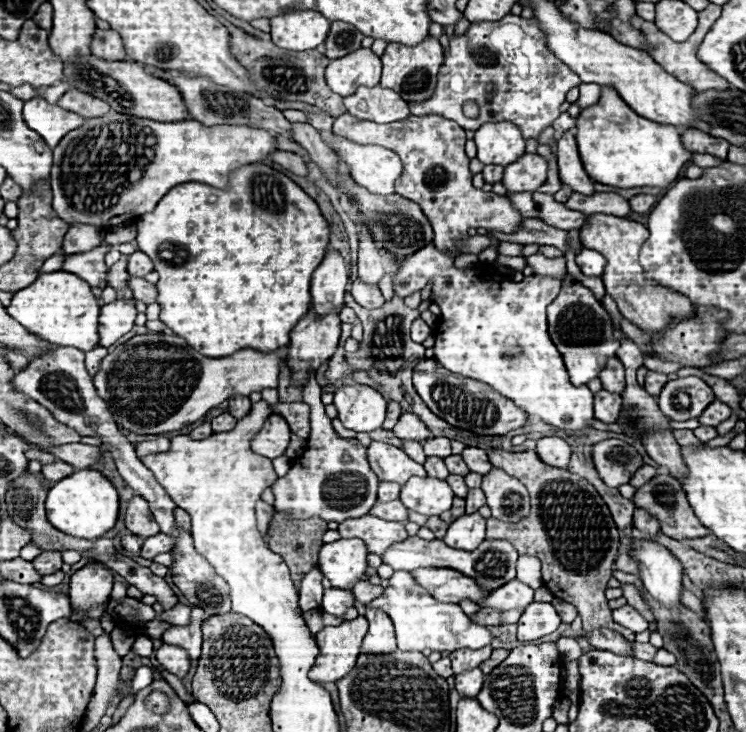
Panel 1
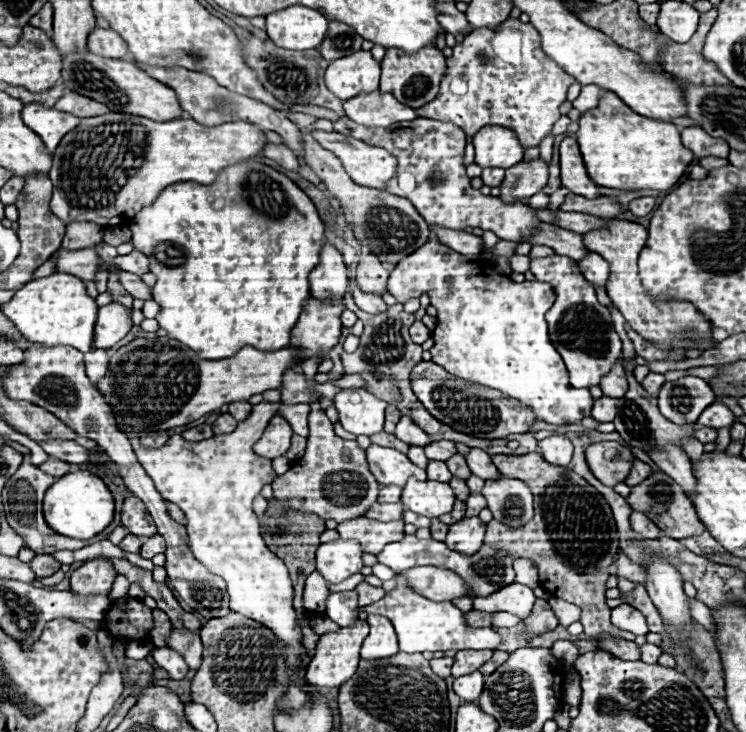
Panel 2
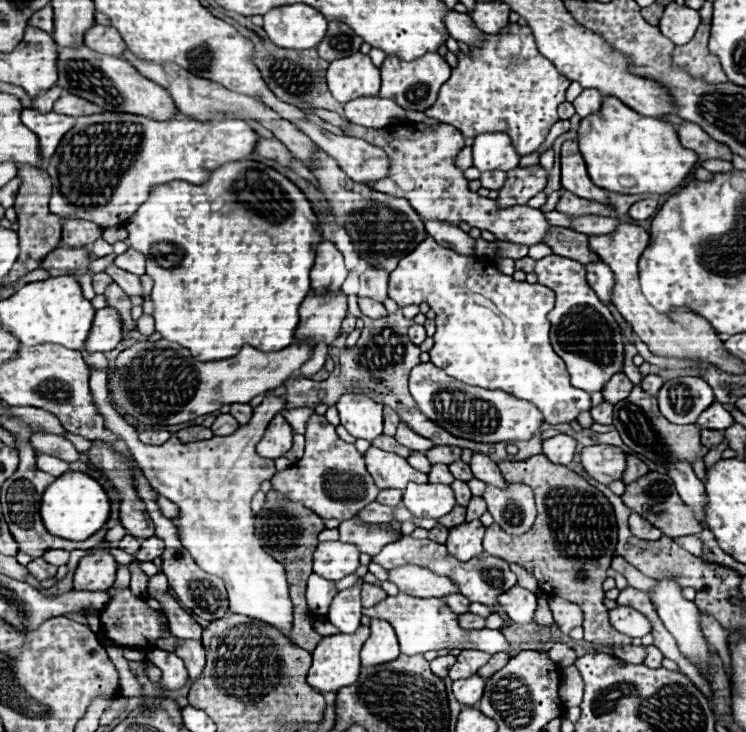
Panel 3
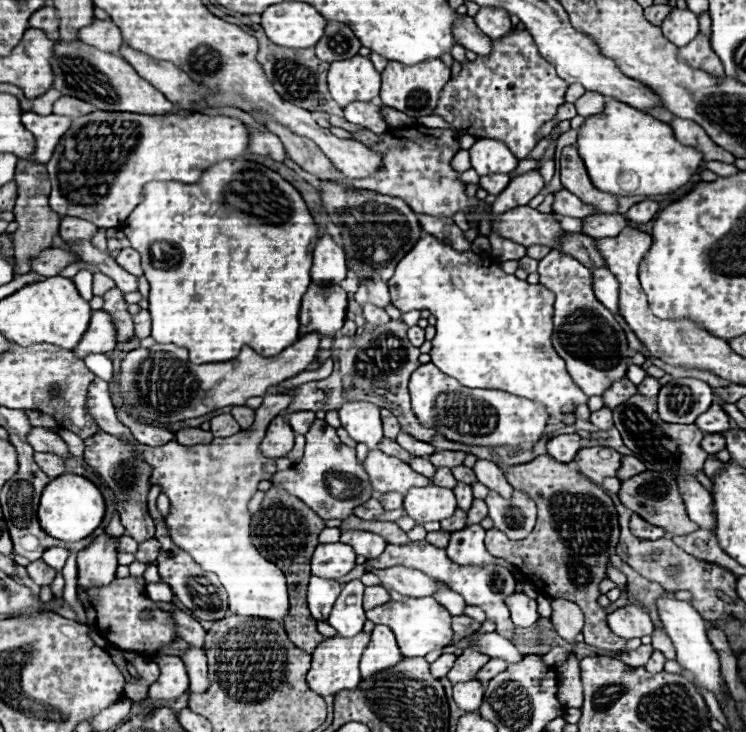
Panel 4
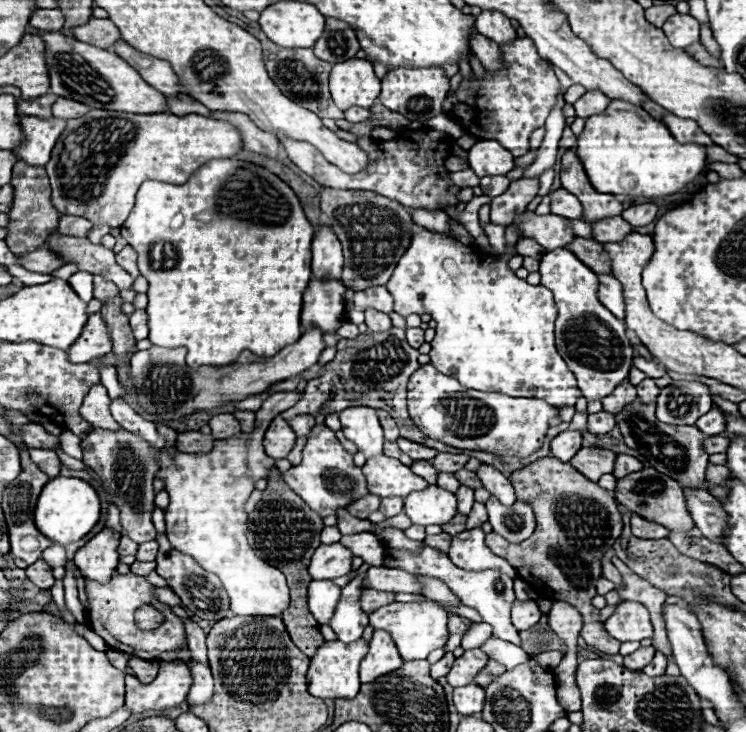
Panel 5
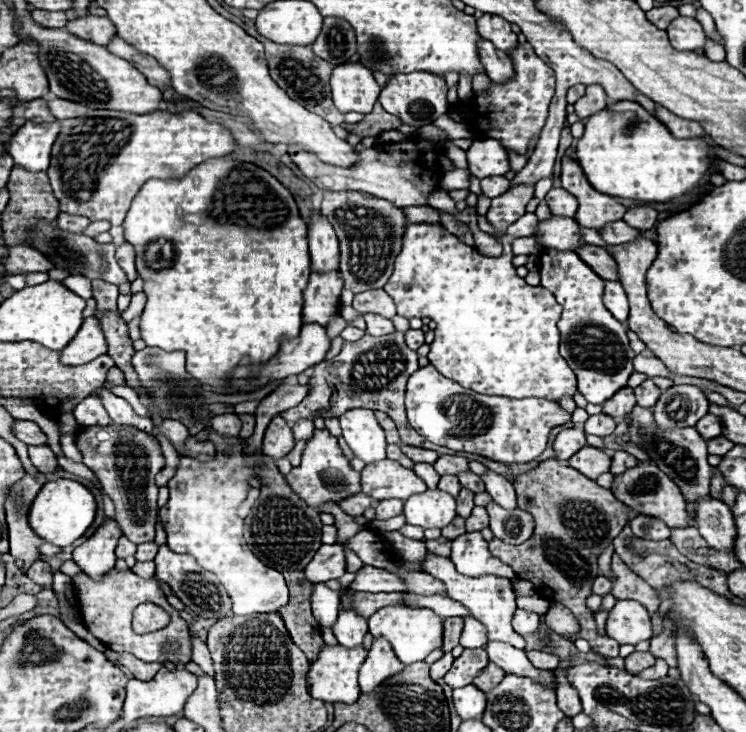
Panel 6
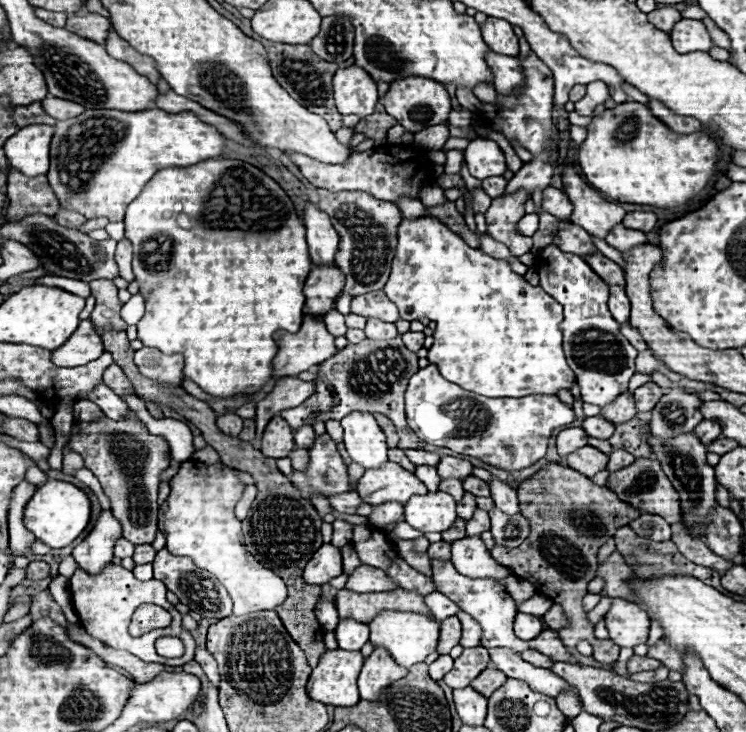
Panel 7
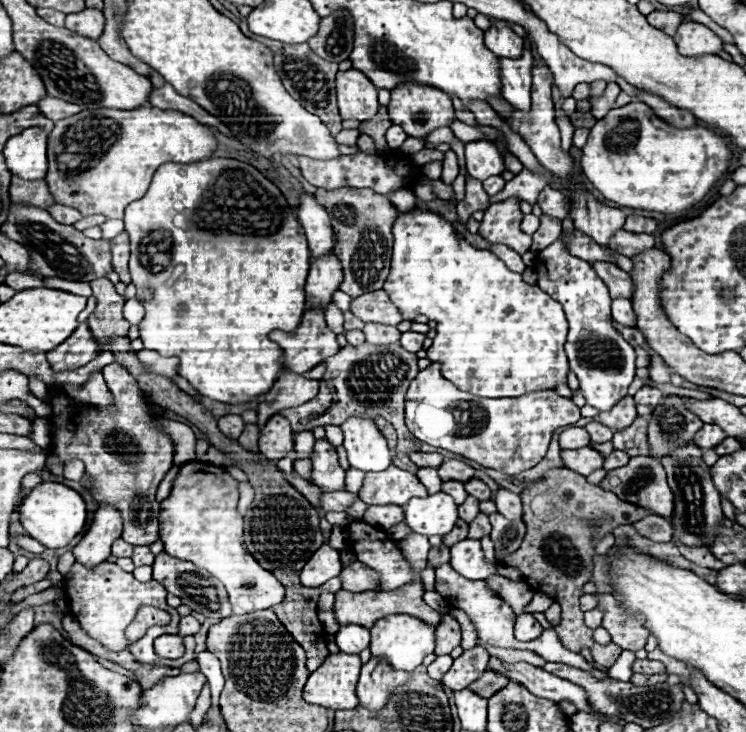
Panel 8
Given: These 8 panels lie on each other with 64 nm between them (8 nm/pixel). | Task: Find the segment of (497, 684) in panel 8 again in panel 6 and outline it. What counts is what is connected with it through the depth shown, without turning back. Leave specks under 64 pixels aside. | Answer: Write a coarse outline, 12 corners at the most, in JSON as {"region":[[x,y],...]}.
{"region":[[494,662],[474,678],[482,692],[492,690],[504,676]]}

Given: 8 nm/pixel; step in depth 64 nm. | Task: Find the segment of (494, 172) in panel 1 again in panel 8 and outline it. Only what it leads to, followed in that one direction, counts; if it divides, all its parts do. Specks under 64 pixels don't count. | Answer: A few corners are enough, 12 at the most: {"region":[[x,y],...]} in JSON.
{"region":[[490,176],[484,184],[488,196],[496,196],[506,180],[502,176]]}

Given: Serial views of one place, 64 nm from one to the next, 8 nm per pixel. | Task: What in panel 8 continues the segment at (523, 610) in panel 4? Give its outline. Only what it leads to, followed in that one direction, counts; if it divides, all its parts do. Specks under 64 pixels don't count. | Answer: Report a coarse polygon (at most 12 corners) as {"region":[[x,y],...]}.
{"region":[[532,614],[516,616],[514,634],[522,642],[536,640],[542,626]]}

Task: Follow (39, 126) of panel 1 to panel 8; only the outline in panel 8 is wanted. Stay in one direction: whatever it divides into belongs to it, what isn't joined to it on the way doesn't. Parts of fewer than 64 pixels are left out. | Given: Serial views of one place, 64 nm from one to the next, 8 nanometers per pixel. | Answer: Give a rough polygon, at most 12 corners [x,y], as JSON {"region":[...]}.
{"region":[[30,128],[6,142],[8,170],[24,180],[46,176],[48,134]]}

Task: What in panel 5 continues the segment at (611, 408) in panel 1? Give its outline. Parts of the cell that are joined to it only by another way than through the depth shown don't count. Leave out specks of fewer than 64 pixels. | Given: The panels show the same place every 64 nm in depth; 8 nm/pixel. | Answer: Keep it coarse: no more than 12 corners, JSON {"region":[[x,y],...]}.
{"region":[[610,412],[588,414],[588,430],[606,434],[616,426]]}

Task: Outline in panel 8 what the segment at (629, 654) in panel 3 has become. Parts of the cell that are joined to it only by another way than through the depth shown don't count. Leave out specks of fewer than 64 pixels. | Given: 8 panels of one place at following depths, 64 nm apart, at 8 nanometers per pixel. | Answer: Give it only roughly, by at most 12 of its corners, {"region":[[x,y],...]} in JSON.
{"region":[[634,660],[632,672],[664,672],[658,660]]}

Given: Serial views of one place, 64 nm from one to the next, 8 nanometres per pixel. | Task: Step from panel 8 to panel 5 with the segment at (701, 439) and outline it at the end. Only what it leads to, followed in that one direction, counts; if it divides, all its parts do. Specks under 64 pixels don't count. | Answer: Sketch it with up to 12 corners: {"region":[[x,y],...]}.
{"region":[[714,406],[696,426],[706,436],[716,436],[726,430],[724,412]]}

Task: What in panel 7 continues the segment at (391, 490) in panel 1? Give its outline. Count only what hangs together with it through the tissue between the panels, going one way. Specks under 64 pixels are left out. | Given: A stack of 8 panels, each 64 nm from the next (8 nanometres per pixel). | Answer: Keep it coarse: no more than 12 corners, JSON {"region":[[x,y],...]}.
{"region":[[378,504],[372,508],[368,522],[384,528],[390,522],[400,522],[402,504]]}

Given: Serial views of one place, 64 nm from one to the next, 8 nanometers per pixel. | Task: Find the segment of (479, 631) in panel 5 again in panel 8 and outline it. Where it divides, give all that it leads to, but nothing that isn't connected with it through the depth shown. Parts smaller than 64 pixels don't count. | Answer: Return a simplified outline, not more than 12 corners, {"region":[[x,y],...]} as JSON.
{"region":[[456,608],[450,612],[462,626],[462,648],[478,646],[478,632],[470,618]]}

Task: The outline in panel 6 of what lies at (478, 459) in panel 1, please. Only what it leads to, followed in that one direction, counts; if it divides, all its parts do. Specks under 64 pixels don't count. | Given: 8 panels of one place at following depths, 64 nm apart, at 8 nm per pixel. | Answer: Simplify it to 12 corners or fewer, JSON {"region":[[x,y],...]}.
{"region":[[486,470],[486,492],[506,510],[516,508],[510,480]]}

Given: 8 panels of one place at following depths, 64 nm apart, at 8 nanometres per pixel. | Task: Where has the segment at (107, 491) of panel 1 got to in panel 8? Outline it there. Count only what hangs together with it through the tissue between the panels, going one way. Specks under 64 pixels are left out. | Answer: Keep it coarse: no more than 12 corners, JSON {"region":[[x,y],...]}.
{"region":[[42,482],[18,512],[24,530],[52,550],[86,524],[84,498]]}

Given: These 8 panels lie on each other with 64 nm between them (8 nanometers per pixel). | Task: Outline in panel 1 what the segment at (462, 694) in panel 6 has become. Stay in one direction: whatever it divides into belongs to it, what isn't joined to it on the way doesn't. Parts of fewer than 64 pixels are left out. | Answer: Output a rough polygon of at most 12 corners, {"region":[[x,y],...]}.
{"region":[[480,668],[460,672],[456,690],[466,698],[476,698],[482,690]]}

